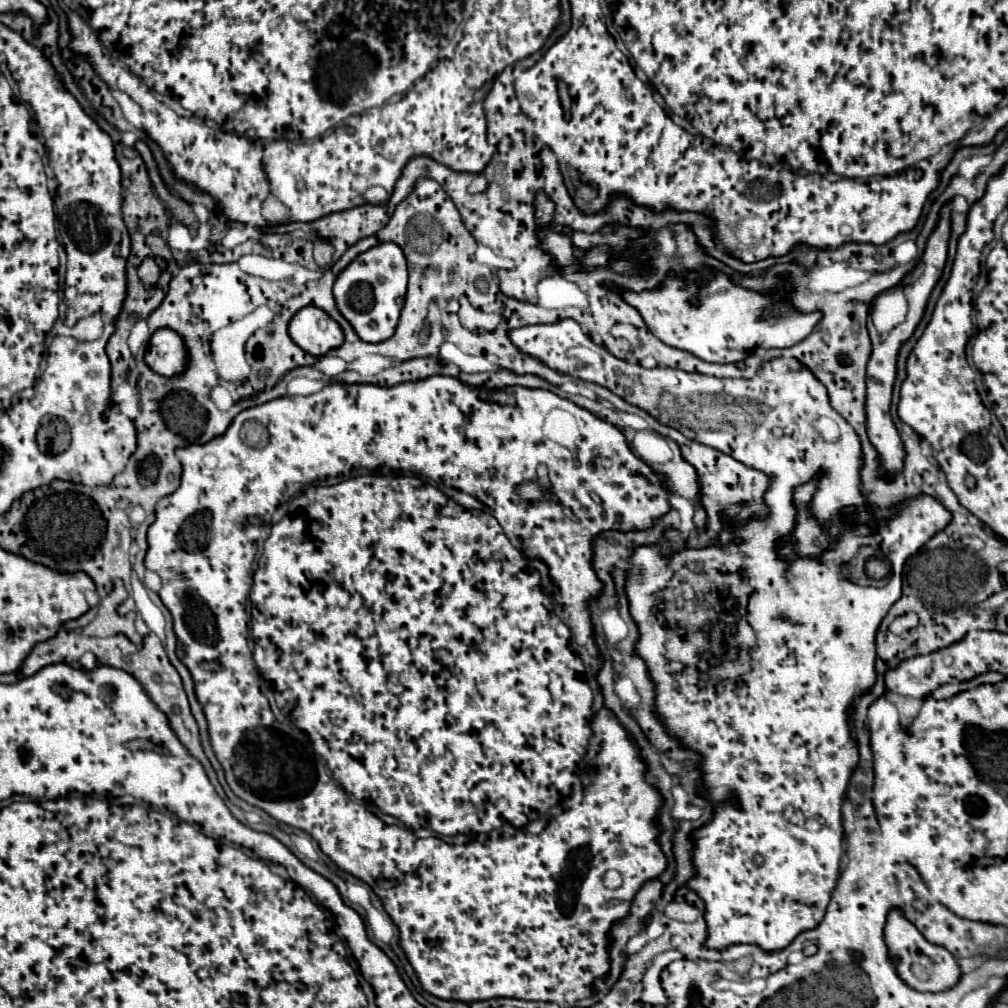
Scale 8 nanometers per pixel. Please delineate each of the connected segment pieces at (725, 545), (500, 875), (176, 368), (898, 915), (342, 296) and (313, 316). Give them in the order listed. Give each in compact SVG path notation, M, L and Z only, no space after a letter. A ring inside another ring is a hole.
M574 320L516 328L510 332L510 340L522 352L540 358L550 368L586 382L600 384L624 398L626 402L644 408L662 424L668 424L680 430L684 436L690 436L690 440L716 448L740 460L742 464L772 476L772 486L766 492L766 504L770 506L770 516L766 520L750 520L746 526L724 530L720 534L716 548L678 550L670 558L660 554L664 546L636 548L630 558L634 566L628 570L626 594L630 600L632 618L640 628L636 652L644 658L656 684L658 716L670 734L678 736L684 746L690 746L704 756L704 794L716 804L714 818L694 832L694 866L698 870L698 878L690 882L690 888L698 892L698 896L706 902L706 944L718 950L740 942L758 944L764 950L786 948L794 940L794 936L818 926L828 908L830 894L840 874L844 838L840 804L846 796L850 774L858 762L858 750L850 732L848 708L860 694L870 690L870 686L876 680L876 630L882 618L888 614L890 606L902 594L900 576L904 560L918 552L936 532L940 532L950 522L950 512L930 496L914 498L906 502L906 506L902 506L902 514L898 514L898 518L882 522L880 530L876 534L870 534L870 530L864 526L870 514L864 506L864 498L860 496L858 472L862 464L862 452L858 436L854 434L852 426L830 406L826 388L796 358L778 358L766 364L762 372L776 372L770 374L770 380L768 376L760 376L756 380L738 380L738 392L732 392L726 390L724 382L714 376L690 374L684 370L660 366L646 370L640 364L628 364L612 356L604 346L596 346ZM580 348L586 348L592 356L600 360L584 360L578 352ZM818 416L832 418L840 426L842 438L838 442L820 444L820 436L814 428L814 420ZM820 458L826 476L822 478L822 488L814 494L812 510L814 516L828 526L828 532L834 538L834 548L822 552L820 560L800 558L794 562L782 562L774 552L774 540L792 532L792 490L794 486L808 482L820 470ZM838 470L854 470L854 474L838 474ZM850 504L858 506L860 512L862 524L856 528L848 528L846 516L840 516L840 508ZM732 536L740 536L742 544L734 546ZM862 546L876 548L880 556L888 562L890 572L882 580L852 582L842 574L842 568L854 566L856 554ZM725 585L729 586L727 593L723 592ZM708 591L718 592L722 604L730 602L731 611L738 611L739 638L728 638L725 634L725 624L721 618L724 609L708 605L704 599ZM749 594L750 625L745 621ZM705 622L714 623L709 646L702 646L702 640L698 640L698 628ZM680 626L687 631L685 640L669 640L670 630L678 630L684 634ZM728 645L740 648L740 660L726 660ZM711 653L722 660L716 670L707 670L707 662L712 666L712 658L706 660ZM732 796L740 798L742 810L736 810L728 804L728 798ZM758 856L760 866L754 864Z
M430 376L430 378L424 378L424 380L416 380L416 382L402 382L402 384L398 384L398 386L390 386L390 388L382 388L382 386L374 386L374 384L328 384L328 386L324 386L324 388L322 388L322 392L320 392L320 394L312 394L312 396L282 396L282 398L274 398L274 400L270 400L270 402L266 402L266 404L260 404L260 406L254 406L254 408L248 408L248 410L242 410L242 412L240 412L240 414L238 414L238 416L236 416L236 418L234 418L234 420L232 420L232 424L230 424L230 426L228 426L228 430L226 430L226 432L224 432L224 434L222 434L222 436L218 436L218 438L212 438L212 440L210 440L210 442L206 442L206 444L190 444L190 446L184 446L184 448L178 448L178 450L176 450L176 456L178 456L178 460L180 460L180 462L182 462L182 468L184 468L184 472L182 472L182 484L180 484L180 488L178 488L178 490L176 490L176 492L174 492L174 494L168 494L168 496L166 496L166 498L162 498L162 500L160 500L160 502L158 502L158 506L156 506L156 522L154 522L154 524L152 524L152 526L150 526L150 528L148 528L148 552L146 552L146 558L144 558L144 564L146 564L146 568L148 568L148 570L152 570L152 572L156 572L156 574L158 574L158 576L160 576L160 578L162 578L162 588L160 588L160 592L158 592L158 596L160 596L160 600L162 600L162 604L164 604L164 606L166 606L166 608L168 608L168 610L170 610L170 614L172 614L172 622L174 622L174 634L176 634L176 638L178 638L178 646L176 646L176 654L178 654L178 658L180 658L180 660L182 660L182 662L184 662L184 666L186 666L186 668L188 668L188 670L190 670L190 674L192 674L192 680L194 680L194 686L196 686L196 696L198 696L198 702L200 702L200 704L202 704L202 710L204 710L204 714L206 714L206 720L208 720L208 732L210 732L210 742L212 742L212 748L214 748L214 754L216 754L216 758L218 758L218 760L220 760L220 764L222 764L222 766L224 766L224 772L226 772L226 782L228 782L228 786L230 786L230 788L232 788L232 792L234 792L234 794L236 794L236 796L238 796L238 798L242 798L242 800L244 800L244 802L248 802L248 804L252 804L252 806L258 806L258 808L262 808L262 810L264 810L264 812L268 812L268 814L270 814L270 816L272 816L272 818L276 818L276 820L278 820L278 822L284 822L284 824L288 824L288 826L294 826L294 828L300 828L300 830L304 830L304 832L308 832L308 834L310 834L310 836L312 836L312 838L314 838L314 840L316 840L316 842L318 842L318 846L320 846L320 850L322 850L322 852L324 852L324 854L326 854L326 856L330 856L330 860L332 860L332 862L334 862L334 864L336 864L336 866L338 866L338 868L342 868L342 870L346 870L346 872L350 872L350 874L352 874L352 876L356 876L356 878L360 878L360 880L362 880L362 882L366 882L366 884L368 884L368 886L370 886L370 888L372 888L372 890L374 890L374 892L376 892L376 896L378 896L378 898L380 898L380 900L382 900L382 904L384 904L384 910L386 910L386 912L388 912L388 914L390 914L390 918L392 918L392 920L394 920L394 924L396 924L396 926L398 926L398 930L400 930L400 944L402 944L402 948L404 948L404 952L406 952L406 958L408 958L408 960L410 960L410 964L412 964L412 966L414 966L414 970L416 970L416 974L418 974L418 980L420 980L420 984L422 984L422 988L424 988L424 990L426 990L426 992L430 992L430 994L432 994L432 996L436 996L436 998L442 998L442 1000L458 1000L458 1002L466 1002L466 1004L470 1004L470 1002L478 1002L478 1000L490 1000L490 998L500 998L500 996L504 996L504 998L516 998L516 999L518 999L518 1000L526 1000L526 1001L536 1001L536 1002L539 1002L539 1001L540 1001L540 1002L556 1002L556 1004L564 1004L564 1006L572 1006L572 1004L574 1004L574 1002L578 1002L578 1000L582 1000L582 998L586 998L586 996L592 996L592 994L594 994L594 984L596 984L596 982L598 982L598 980L604 980L604 978L606 978L606 976L608 976L608 972L610 972L610 938L608 938L608 932L610 932L610 930L612 930L612 924L614 924L614 922L618 922L618 920L622 920L622 918L626 918L626 916L628 916L628 912L630 912L630 902L632 902L632 898L634 898L634 894L636 894L636 892L638 892L638 890L640 890L640 888L642 888L642 886L644 886L644 884L646 884L646 882L648 882L648 880L654 880L654 878L658 878L658 876L660 876L660 874L662 874L662 872L664 872L664 870L666 870L666 864L668 864L668 860L666 860L666 856L664 856L664 852L662 852L662 848L660 848L660 842L658 842L658 838L660 838L660 828L662 828L662 826L660 826L660 820L658 820L658 818L660 818L660 808L662 808L662 802L664 802L664 798L662 798L662 794L660 794L660 792L658 792L658 788L656 788L656 786L654 786L654 784L650 784L650 782L648 782L648 780L646 780L646 768L648 768L648 764L646 764L646 760L644 760L644 758L642 758L642 754L640 754L640 748L638 748L638 746L636 746L636 742L634 742L634 740L630 740L630 736L628 736L628 734L626 734L626 730L625 730L625 729L624 729L624 728L623 728L623 727L622 727L622 726L621 726L621 725L620 725L620 724L619 724L619 722L618 722L618 720L617 720L617 718L616 718L616 717L615 717L615 716L614 716L614 714L611 714L611 715L609 715L609 716L608 716L608 715L606 715L606 712L610 712L610 710L608 710L608 708L606 708L606 710L602 710L602 715L600 715L600 712L598 712L598 715L597 715L597 712L596 712L596 709L594 709L594 704L593 704L593 710L592 710L592 702L594 702L594 692L596 692L596 693L595 693L595 694L596 694L596 696L597 696L597 679L596 679L596 672L597 672L597 670L598 670L598 669L599 669L599 668L600 668L600 667L601 667L601 660L600 660L600 659L599 659L599 658L598 658L598 654L590 654L590 646L588 646L588 644L586 644L586 636L588 636L588 638L590 638L590 636L592 636L592 628L594 628L594 626L590 626L590 622L592 622L592 616L590 616L590 606L588 606L588 604L590 604L590 600L594 600L594 598L598 598L598 596L600 596L600 594L602 594L602 590L604 590L604 584L602 584L602 580L600 580L600 578L598 578L598 576L596 576L596 570L594 570L594 564L592 564L592 562L594 562L594 540L596 540L596 536L594 536L594 532L590 532L590 530L588 530L588 528L584 528L584 526L574 526L574 522L578 522L578 518L576 518L576 516L574 516L574 514L572 514L572 512L580 512L580 524L596 524L596 530L604 530L604 532L608 532L608 530L618 530L618 532L620 532L620 530L622 530L622 532L628 532L628 530L648 530L648 528L652 528L652 526L654 526L654 520L658 520L658 518L662 518L662 516L664 516L664 514L668 514L668 512L670 512L670 508L672 508L672 506L670 506L670 496L672 496L672 492L670 492L670 490L668 490L668 488L666 488L666 480L664 480L664 476L662 476L662 474L658 474L658 472L654 472L654 470L652 470L652 468L650 468L650 466L648 466L648 464L646 464L646 462L642 462L642 460L640 460L640 458L636 458L636 456L634 456L634 452L632 452L632 450L630 450L630 446L628 446L628 442L626 442L626 438L624 438L624 434L622 434L622 432L620 432L620 430L618 430L618 428L616 428L616 426L614 426L614 424L608 424L608 422L606 422L606 420L602 420L602 418L598 418L598 416L596 416L596 414L592 414L592 412L588 412L588 410L586 410L586 408L580 408L580 406L576 406L576 404L574 404L574 402L570 402L570 400L568 400L568 398L560 398L560 396L556 396L556 394L554 394L554 392L550 392L550 390L542 390L542 388L524 388L524 386L510 386L510 388L504 388L504 404L502 404L502 402L498 402L498 400L496 400L496 398L498 398L498 394L496 394L496 392L492 392L492 390L482 390L482 388L474 388L474 386L468 386L468 384L464 384L464 382L460 382L460 380L458 380L458 378L450 378L450 376ZM552 408L562 408L562 410L568 410L568 412L572 412L572 414L574 414L574 416L576 416L576 420L578 420L578 428L580 428L580 436L578 436L578 440L576 440L576 446L574 446L574 448L564 448L564 446L560 446L560 444L556 444L556 442L552 442L552 440L548 440L548 438L546 438L546 436L544 436L544 434L542 434L542 424L544 424L544 418L546 418L546 414L548 414L548 412L550 412L550 410L552 410ZM244 420L258 420L258 422L262 422L262 424L264 424L264 426L266 426L266 428L268 428L268 432L270 432L270 442L268 442L268 446L264 446L264 448L248 448L248 446L246 446L246 444L242 444L242 440L240 440L240 436L238 436L238 434L240 434L240 428L242 428L242 422L244 422ZM374 462L376 462L376 466L378 466L378 464L382 464L382 466L380 466L380 468L382 468L382 470L380 470L380 472L418 472L418 474L420 474L420 476L440 476L440 482L444 482L444 484L446 484L446 486L452 486L452 488L456 488L456 490L454 490L454 489L452 489L452 488L449 488L449 487L446 487L446 486L445 486L445 485L443 485L443 484L441 484L441 483L437 483L437 482L435 482L435 481L433 481L433 480L432 480L432 479L430 479L430 478L427 478L427 479L426 479L426 482L424 482L424 480L422 480L422 478L416 478L416 476L376 476L376 478L352 478L352 480L350 480L350 482L341 482L341 481L342 481L342 480L343 480L343 479L345 479L345 478L346 478L346 477L330 477L330 478L328 478L328 479L326 479L326 480L325 480L325 482L324 482L324 483L323 483L323 484L324 484L324 485L332 485L332 484L335 484L335 483L337 483L337 482L338 482L338 484L336 484L336 486L314 486L314 484L310 484L310 482L312 482L312 480L316 480L316 478L326 478L326 476L340 476L340 474L348 474L348 472L350 472L350 470L352 470L352 468L356 468L356 466L364 466L364 468L368 468L368 470L374 470ZM540 462L542 462L542 464L546 464L546 466L548 466L548 476L550 476L550 482L552 482L552 488L554 488L554 494L556 494L556 496L558 496L558 500L560 500L560 504L558 504L558 506L556 506L556 504L540 504L540 502L526 502L526 500L522 500L522 498L520 498L520 496L518 496L518 492L516 492L516 488L518 488L518 486L522 486L522 484L526 484L526 482L534 482L534 480L530 480L530 476L526 476L526 470L534 470L534 468L538 468L538 464L540 464ZM286 500L290 500L290 504L288 504L288 514L286 514L286 516L284 516L284 518L282 518L282 520L280 520L280 522L278 522L278 524L274 524L274 526L272 526L272 530L270 530L270 527L269 527L269 526L265 526L265 525L263 525L263 526L262 526L262 527L261 527L261 533L260 533L260 539L259 539L259 543L258 543L258 549L259 549L259 551L262 551L262 556L260 556L260 560L258 560L258 568L256 568L256 572L252 572L252 546L254 546L254 534L258 534L258 524L252 524L252 522L258 522L258 514L272 514L272 512L274 512L274 510L276 510L276 508L278 508L278 506L280 506L280 504L282 504L282 502L286 502ZM564 506L572 506L572 510L568 510L568 514L566 514L566 512L564 512ZM470 509L478 509L478 510L480 510L480 511L482 511L482 512L485 512L485 513L489 513L489 514L470 514ZM507 518L508 518L508 522L512 522L512 524L518 524L518 526L522 526L522 532L520 532L520 540L522 540L522 544L524 544L524 552L526 552L526 554L528 554L528 556L530 556L530 558L542 558L542 560L544 560L544 562L546 562L546 564L548 564L548 566L550 566L550 578L552 578L552 580L554 580L554 584L556 584L556 590L558 590L558 594L556 594L556 612L558 612L558 614L560 614L560 616L558 616L558 614L554 614L554 598L552 598L552 596L550 596L550 594L548 594L548 592L546 592L546 590L544 590L544 588L542 588L542 576L540 576L540 572L538 572L538 570L534 570L534 568L530 568L530 566L528 566L528 560L526 560L526 554L524 554L524 552L522 552L522 550L518 550L518 548L514 548L514 546L512 546L512 544L510 544L510 540L504 540L504 532L502 532L502 526L500 526L500 524L498 524L498 522L496 522L496 519L497 519L497 520L498 520L498 521L499 521L499 520L507 520ZM249 594L250 594L250 602L252 602L252 636L254 636L254 640L256 640L256 646L254 646L254 659L253 659L253 655L252 655L252 654L251 654L251 653L252 653L252 650L251 650L251 649L250 649L250 648L248 648L248 644L246 644L246 637L247 637L247 635L248 635L248 630L249 630L249 618L250 618L250 617L249 617L249 613L248 613L248 611L247 611L247 609L246 609L246 605L245 605L245 603L247 603L247 602L248 602L248 595L249 595ZM263 678L264 678L264 680L266 680L266 682L268 682L268 684L270 684L270 686L272 686L272 688L274 688L274 690L276 690L276 691L274 691L274 690L273 690L273 689L271 689L271 688L268 688L268 687L267 687L267 686L266 686L266 685L262 685L262 682L263 682ZM287 718L288 718L288 719L290 719L290 720L291 720L291 718L294 718L294 720L293 720L293 721L294 721L294 724L296 724L296 726L298 726L298 728L300 728L300 730L302 730L302 732L306 732L306 734L298 734L298 728L296 728L296 726L292 726L292 724L290 724L290 726L278 726L278 722L280 722L280 723L286 723L286 722L288 722L288 719L287 719ZM318 756L322 756L322 758L324 758L324 762L326 762L326 770L310 770L310 768L312 768L312 766L322 766L322 758L318 758ZM582 790L584 790L584 793L583 793L583 797L581 797L581 798L580 798L580 799L578 799L578 800L577 800L577 799L575 799L575 800L573 800L573 799L572 799L572 798L571 798L571 796L573 796L573 794L574 794L574 793L573 793L573 792L582 792ZM370 804L372 804L372 806L376 806L376 808L378 808L378 810L380 810L380 812L384 812L384 814L388 814L388 816L392 816L392 818L396 818L396 820L392 820L392 824L386 824L386 822L384 822L384 820L380 820L380 818L378 818L378 816L376 816L376 814L374 814L374 812L372 812L372 808L370 808ZM552 806L554 806L554 808L553 808L553 809L554 809L554 810L553 810L553 812L552 812L552 813L547 813L547 814L559 814L559 813L561 813L561 812L562 812L562 811L563 811L563 809L571 809L571 808L572 808L572 810L566 810L566 812L562 812L562 814L560 814L560 816L558 816L558 818L552 818L552 820L550 820L550 822L548 822L548 826L546 826L546 828L544 828L544 830L542 830L542 832L540 832L540 834L528 834L528 832L524 832L524 830L518 830L518 828L522 828L522 826L526 826L526 824L528 824L528 822L534 822L534 820L538 820L538 818L540 818L540 816L544 816L544 814L546 814L546 812L548 812L548 810L550 810L550 808L552 808ZM418 828L426 828L426 830L430 830L430 832L434 832L434 834L436 834L436 836L430 836L430 838L418 838L418 836L414 836L414 832L412 832L412 830L418 830ZM456 834L460 834L460 836L466 836L466 840L468 840L468 842L462 842L462 844L458 844L458 842L448 842L448 840L446 840L446 838L444 838L444 836L450 836L450 838L452 838L452 836L456 836ZM608 870L618 870L618 872L620 872L620 876L622 876L622 886L620 886L620 888L616 888L616 890L610 890L610 888L606 888L606 886L604 886L604 874L606 874L606 872L608 872Z
M162 328L152 334L150 346L146 350L146 364L156 374L166 378L180 376L186 372L188 362L190 362L190 354L184 338L178 332L170 328Z
M892 908L888 914L888 922L884 928L884 938L890 950L890 956L896 960L896 970L900 974L900 978L910 984L912 988L920 990L920 992L940 992L940 990L948 990L952 988L958 978L960 978L960 968L954 960L954 956L936 944L930 944L920 932L918 928L904 916L904 912L900 908Z
M382 242L362 252L346 270L342 270L334 284L334 298L338 310L352 324L360 340L376 344L388 340L394 334L400 310L406 300L406 286L408 270L402 248L394 242Z
M304 306L294 314L288 326L290 338L308 354L320 358L342 346L344 332L336 320L316 306Z

